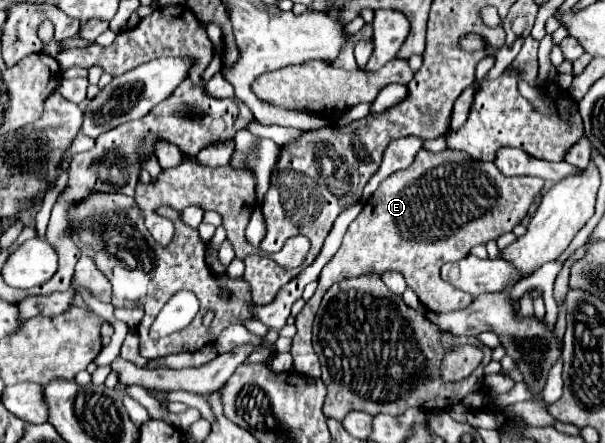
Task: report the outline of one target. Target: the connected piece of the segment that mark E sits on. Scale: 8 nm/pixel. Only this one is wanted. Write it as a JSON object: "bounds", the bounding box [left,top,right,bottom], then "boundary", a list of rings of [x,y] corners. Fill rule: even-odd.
{"bounds":[292,150,542,376],"boundary":[[[420,150],[412,166],[394,172],[378,186],[358,218],[348,226],[338,252],[322,268],[314,296],[296,316],[298,332],[292,344],[294,368],[306,376],[320,376],[320,362],[312,348],[312,322],[326,290],[344,278],[398,270],[428,310],[454,312],[468,308],[474,298],[440,278],[442,264],[460,260],[468,256],[472,246],[486,244],[510,232],[528,214],[542,186],[542,178],[508,178],[494,162],[472,160],[460,150],[444,150],[440,154]]]}

